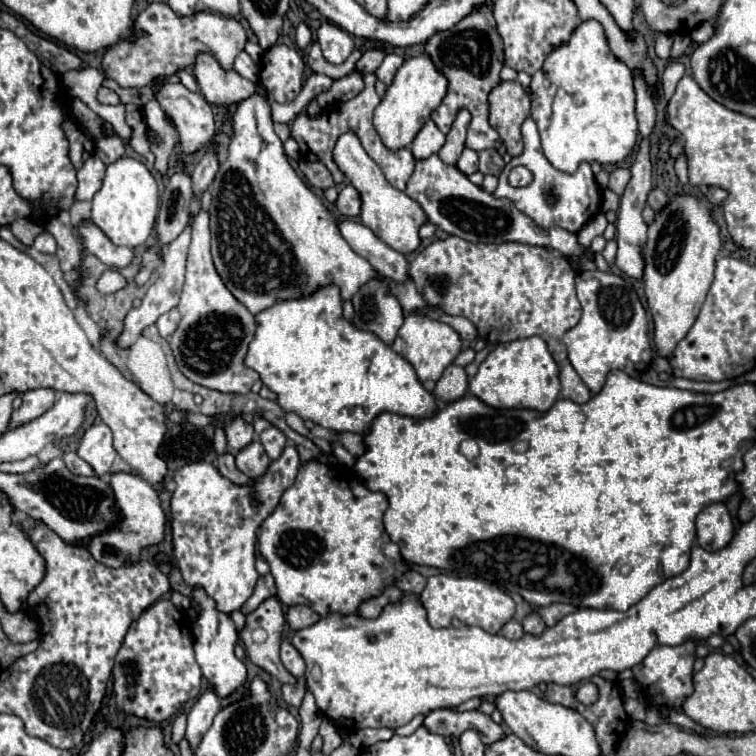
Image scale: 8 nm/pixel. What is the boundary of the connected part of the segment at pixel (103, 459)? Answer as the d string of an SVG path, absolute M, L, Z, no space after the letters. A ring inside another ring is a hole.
M105 424L91 426L85 432L77 454L95 470L97 476L105 476L107 472L111 472L111 464L117 456L115 448L113 448L111 430Z

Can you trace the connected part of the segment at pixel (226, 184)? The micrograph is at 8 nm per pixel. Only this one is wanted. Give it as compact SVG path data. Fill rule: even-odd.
M257 84L253 96L237 104L235 114L231 116L231 128L233 134L229 154L221 162L219 172L211 184L213 204L209 208L211 256L227 290L251 314L257 314L279 300L309 296L311 292L327 284L337 284L341 288L343 300L353 298L359 286L375 276L375 270L363 256L353 252L353 248L339 232L339 220L335 218L335 214L307 188L307 184L289 164L283 142L273 130L271 104L261 84Z

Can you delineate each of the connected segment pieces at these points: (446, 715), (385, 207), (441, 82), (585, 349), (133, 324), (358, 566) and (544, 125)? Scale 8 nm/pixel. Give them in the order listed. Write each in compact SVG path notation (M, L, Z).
M437 708L429 712L423 720L423 726L431 734L439 734L451 744L451 738L459 738L465 730L477 730L481 734L483 744L497 742L503 738L503 728L491 720L491 716L483 714L481 710L453 710L453 708Z
M347 132L347 134L341 134L337 144L335 144L335 150L333 150L333 158L339 166L339 170L347 176L347 180L359 190L361 194L361 222L371 228L375 232L377 238L381 238L385 244L389 244L393 250L401 252L401 254L411 254L415 252L419 246L421 246L421 238L419 238L419 228L423 224L427 224L427 216L423 212L423 208L411 198L407 196L405 192L393 188L381 168L367 156L367 152L363 150L359 138L353 134L353 132Z
M421 54L421 56L413 56L405 60L401 68L397 70L393 84L387 88L385 98L375 108L373 124L383 144L389 150L399 150L399 148L409 146L415 134L421 130L421 126L429 120L431 112L443 102L447 94L447 86L449 86L447 78L437 70L429 54Z
M599 270L577 272L575 284L583 314L579 324L563 336L563 342L569 350L569 362L575 372L593 394L603 388L611 370L621 370L633 378L639 378L649 368L653 350L649 344L647 314L633 286L621 276L605 274Z
M185 228L185 232L173 240L169 246L163 248L163 254L165 254L165 260L163 260L163 268L161 268L161 274L159 278L155 280L155 284L147 290L143 302L139 308L133 308L129 310L129 314L125 316L123 320L123 330L117 338L117 346L119 348L129 348L141 334L147 326L155 324L157 318L165 312L169 312L171 308L175 308L179 304L179 296L181 296L181 288L183 288L183 278L185 278L185 262L187 262L187 248L189 248L189 242L191 242L191 228Z
M311 460L299 468L297 480L287 488L277 508L263 520L259 536L259 552L267 560L277 584L277 598L285 606L303 604L313 608L319 616L331 612L359 614L359 606L365 600L379 596L387 586L393 586L397 578L409 572L409 564L403 560L399 546L391 542L383 528L383 512L387 510L387 496L383 492L367 490L347 470L331 468L317 460Z
M581 22L569 44L551 52L543 68L533 74L527 92L545 158L559 172L573 174L581 162L621 164L633 152L639 136L633 74L611 54L599 22Z

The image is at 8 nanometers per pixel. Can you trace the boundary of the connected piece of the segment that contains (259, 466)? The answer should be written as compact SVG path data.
M253 440L247 448L239 450L235 460L237 460L237 468L243 474L247 474L249 478L253 478L253 480L261 478L267 472L269 464L271 464L271 460L267 458L267 454L265 454L265 450L263 450L259 440Z

